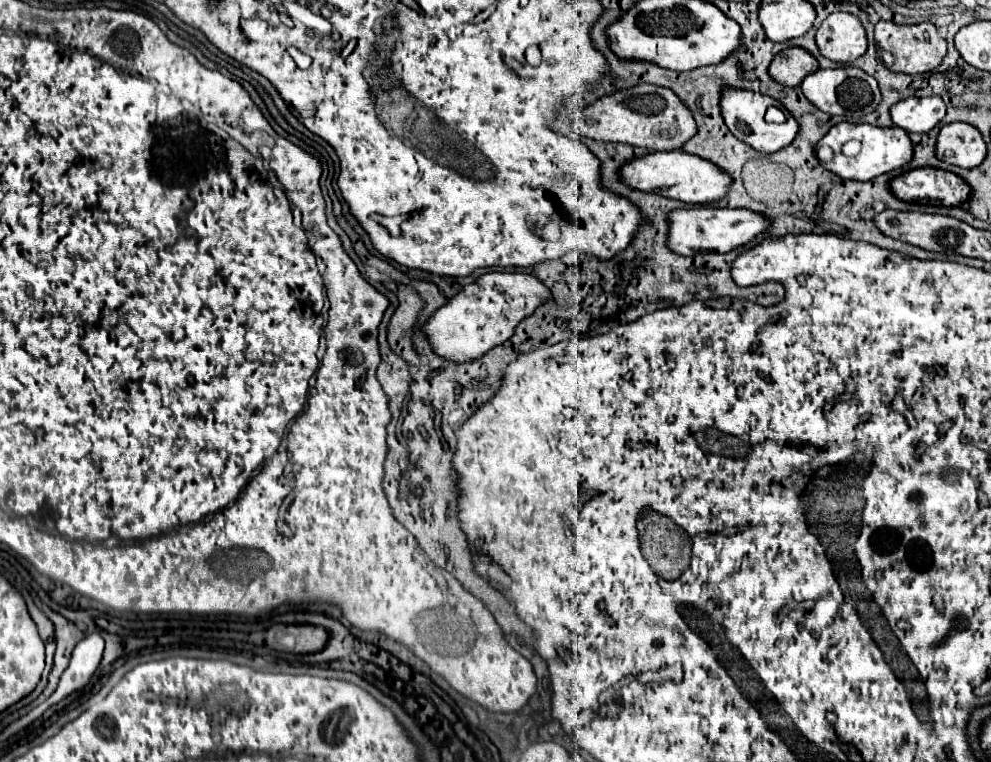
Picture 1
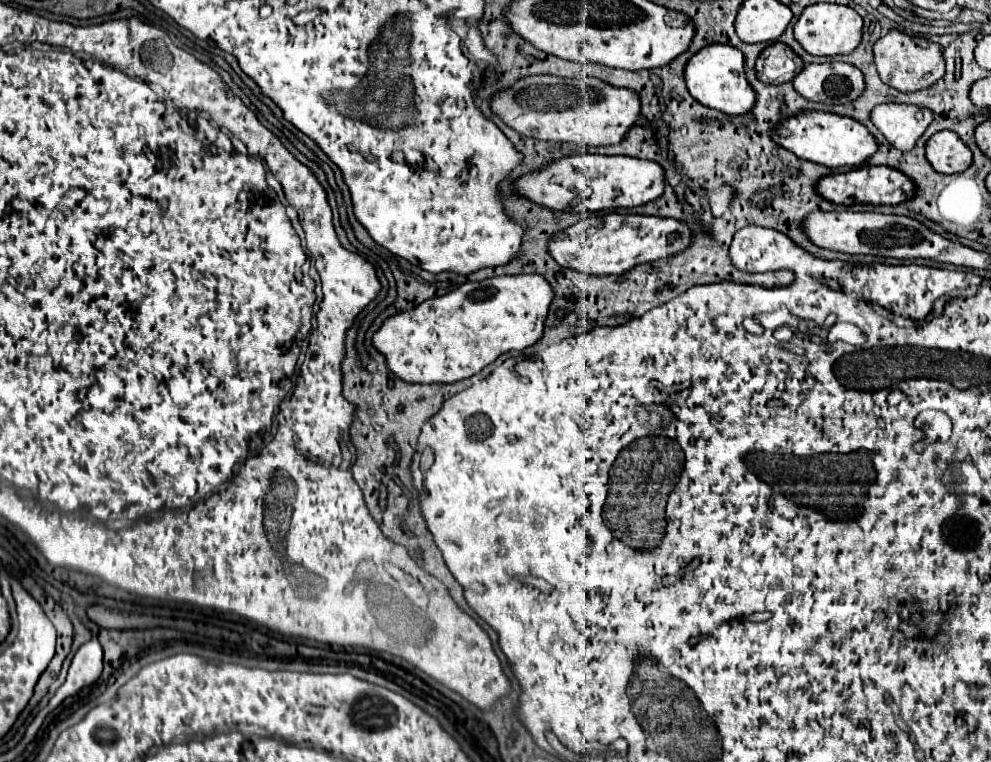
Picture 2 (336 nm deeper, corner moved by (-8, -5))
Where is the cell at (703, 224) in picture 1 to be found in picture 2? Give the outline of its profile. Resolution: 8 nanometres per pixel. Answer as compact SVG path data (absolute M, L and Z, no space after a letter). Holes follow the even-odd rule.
M608 214L604 218L588 218L556 232L548 240L550 256L564 268L572 268L590 276L624 274L632 266L642 262L652 262L658 258L668 258L678 254L688 246L692 230L686 222L658 216L638 216L638 214ZM668 234L678 234L678 238L668 240Z

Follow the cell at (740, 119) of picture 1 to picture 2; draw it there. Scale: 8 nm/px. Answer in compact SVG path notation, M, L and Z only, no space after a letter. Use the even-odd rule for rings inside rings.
M710 44L700 48L684 68L688 92L704 106L726 114L744 114L754 106L754 90L744 76L744 54L728 44Z

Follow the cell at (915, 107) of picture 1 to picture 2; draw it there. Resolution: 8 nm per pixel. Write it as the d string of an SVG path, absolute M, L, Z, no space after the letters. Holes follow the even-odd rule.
M880 104L870 112L872 124L898 150L912 150L932 122L932 112L910 104Z

